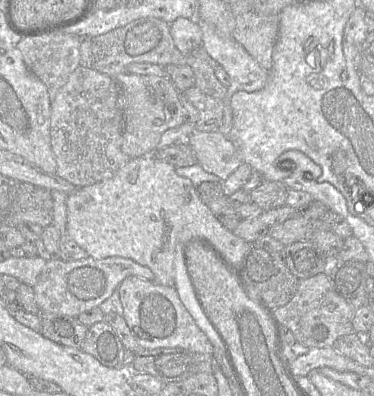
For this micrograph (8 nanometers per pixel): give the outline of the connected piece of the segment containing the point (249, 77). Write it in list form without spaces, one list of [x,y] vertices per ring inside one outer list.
[[[198,12],[196,21],[199,24],[201,31],[202,31],[202,47],[206,50],[206,52],[220,65],[223,69],[227,72],[230,78],[230,85],[227,88],[227,94],[223,99],[224,102],[224,114],[221,125],[218,129],[222,134],[226,135],[230,138],[230,131],[233,126],[233,113],[231,108],[231,97],[237,91],[246,91],[246,92],[256,92],[265,87],[269,78],[269,72],[262,68],[262,66],[247,52],[247,50],[238,42],[236,42],[232,38],[224,38],[220,36],[215,28],[208,22],[198,18]]]

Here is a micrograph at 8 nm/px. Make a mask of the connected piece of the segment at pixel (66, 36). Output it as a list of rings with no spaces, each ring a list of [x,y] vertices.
[[[62,31],[40,36],[24,37],[16,48],[21,52],[26,67],[47,87],[50,101],[58,90],[67,82],[70,74],[80,66],[80,37]]]

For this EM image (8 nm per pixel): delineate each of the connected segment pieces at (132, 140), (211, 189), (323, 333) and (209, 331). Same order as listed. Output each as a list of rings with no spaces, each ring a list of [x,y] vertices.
[[[118,74],[113,78],[121,91],[121,106],[124,114],[124,132],[122,135],[122,151],[130,158],[153,155],[156,151],[162,134],[168,129],[184,123],[184,108],[180,102],[181,93],[176,89],[168,77],[156,75]]]
[[[202,182],[196,187],[201,201],[211,210],[217,220],[229,231],[234,231],[242,218],[229,202],[219,182]]]
[[[320,273],[313,277],[299,280],[299,286],[294,297],[284,306],[273,310],[277,322],[292,332],[296,342],[308,348],[332,347],[338,338],[354,332],[352,320],[355,309],[335,291],[327,273]]]
[[[178,244],[176,247],[174,257],[174,288],[182,304],[192,316],[199,329],[208,337],[213,347],[220,348],[225,353],[226,350],[212,323],[205,315],[193,288],[185,263],[185,245]]]

